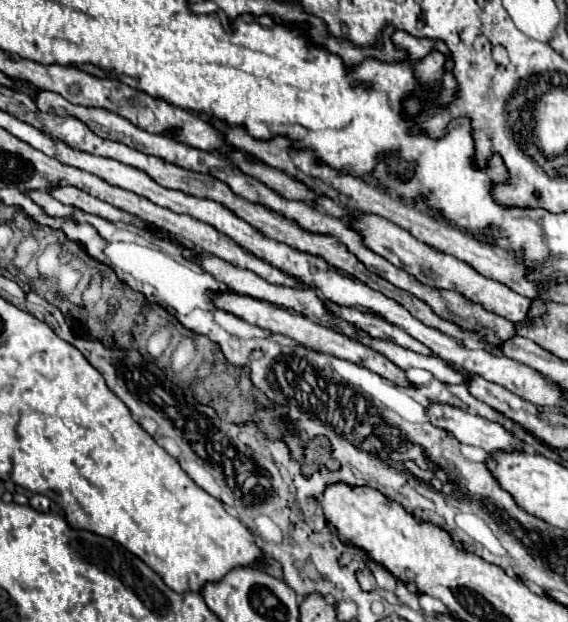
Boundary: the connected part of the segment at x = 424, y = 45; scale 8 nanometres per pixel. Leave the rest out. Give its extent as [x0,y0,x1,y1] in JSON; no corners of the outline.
[392,31,446,59]

